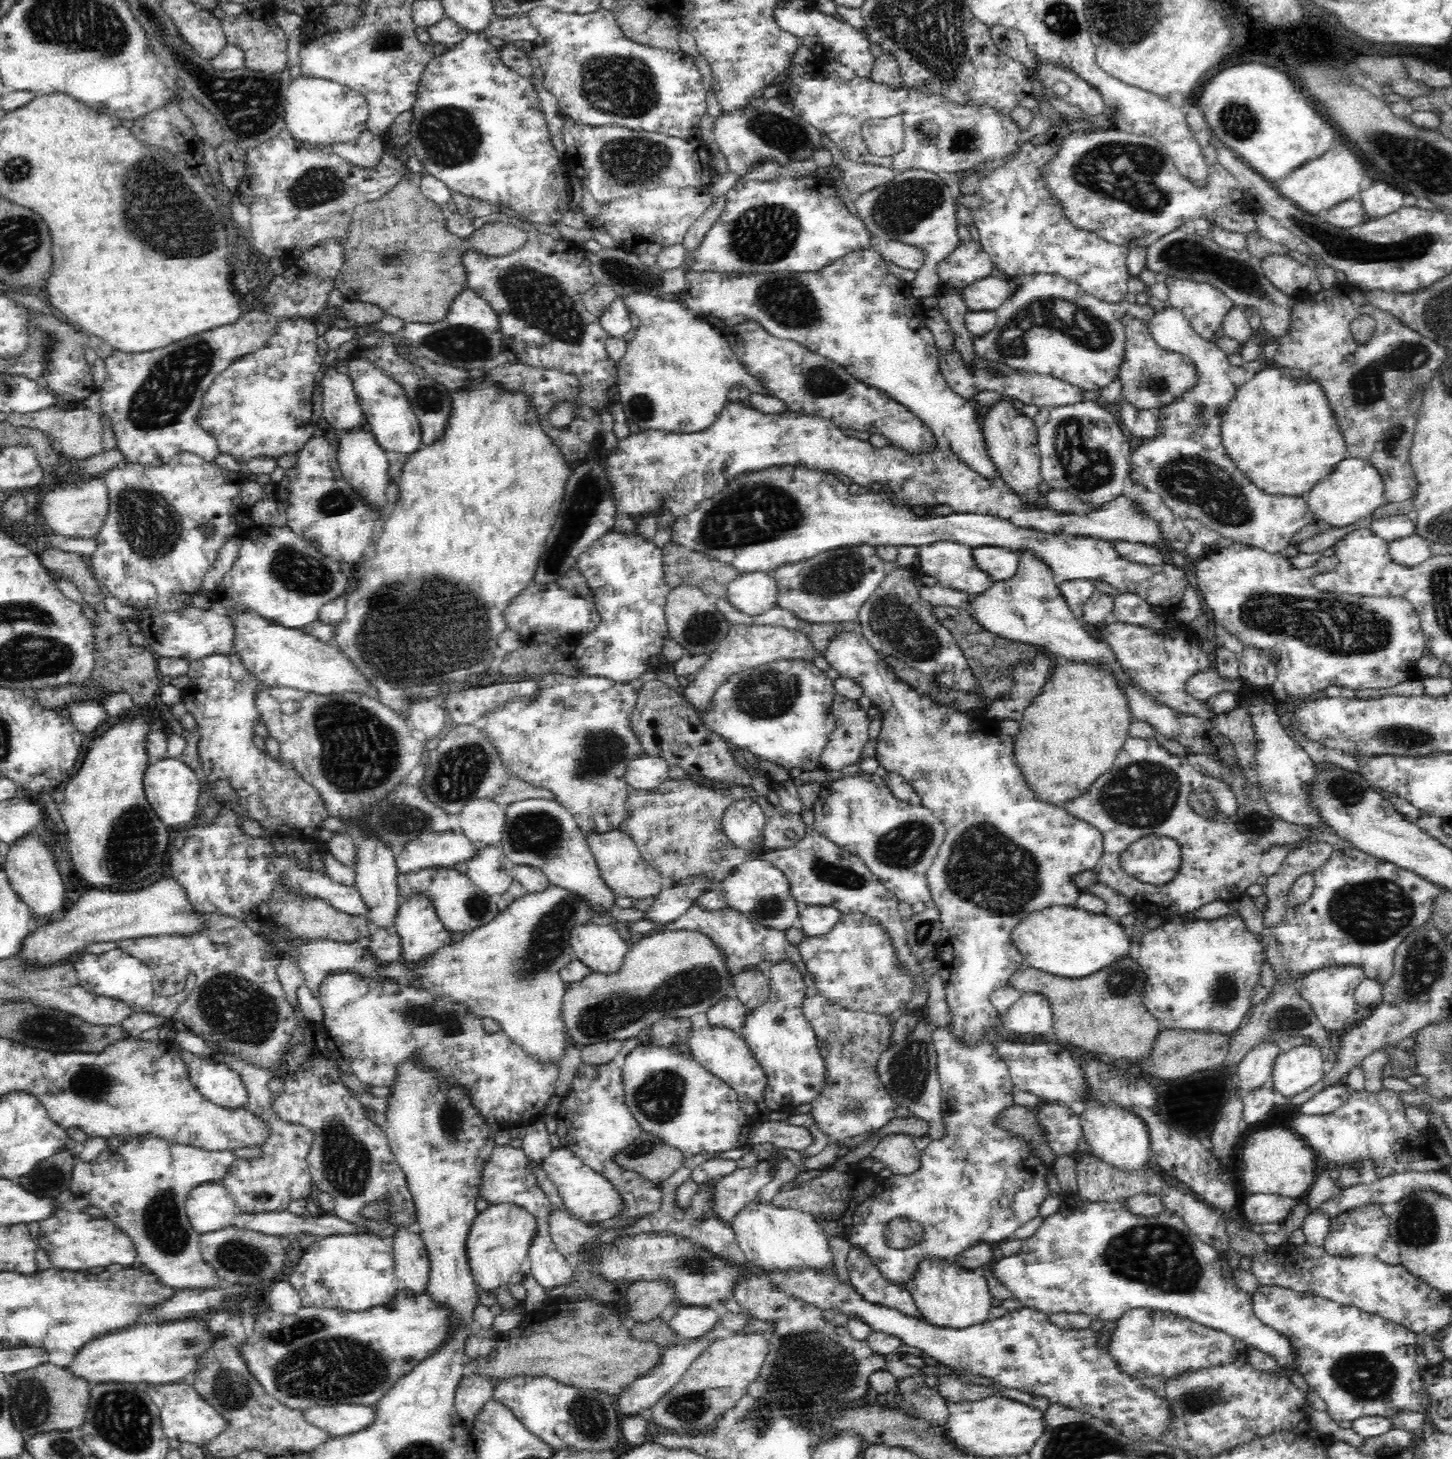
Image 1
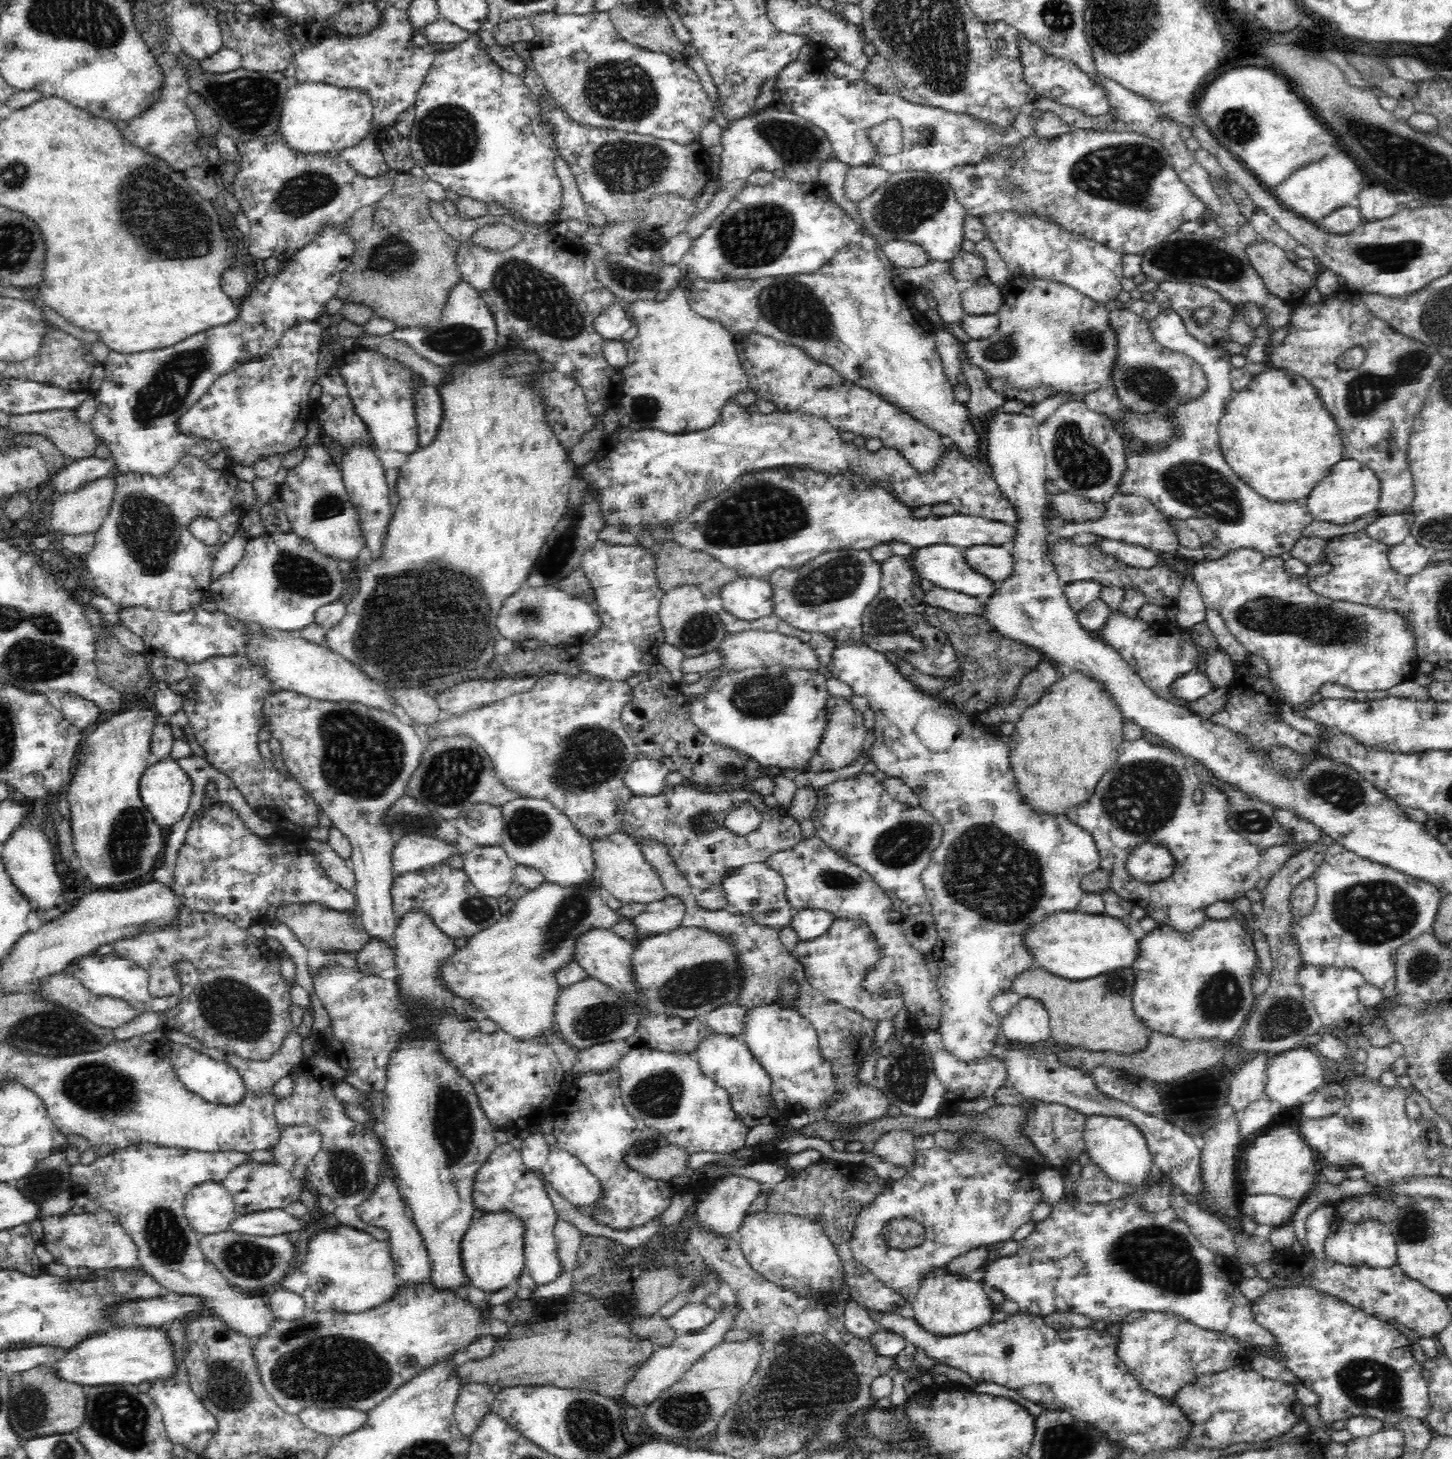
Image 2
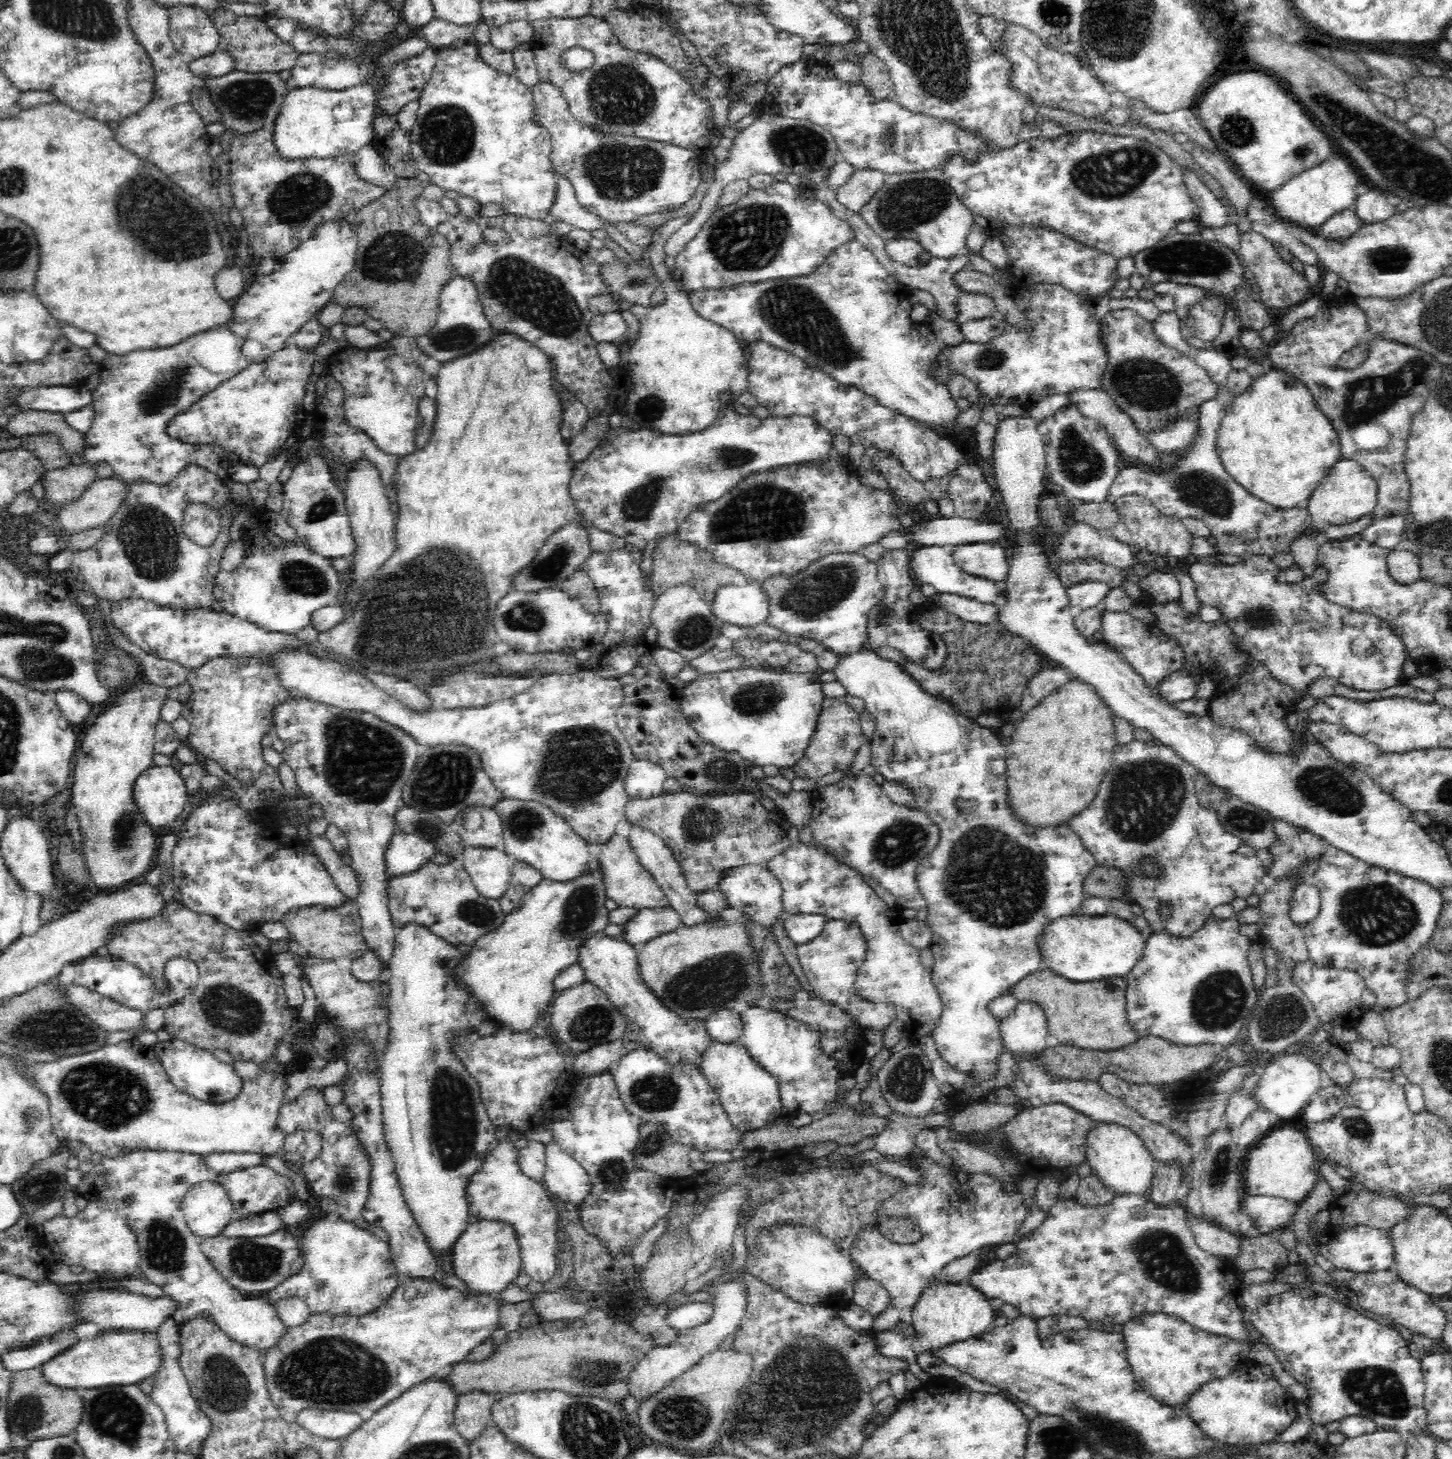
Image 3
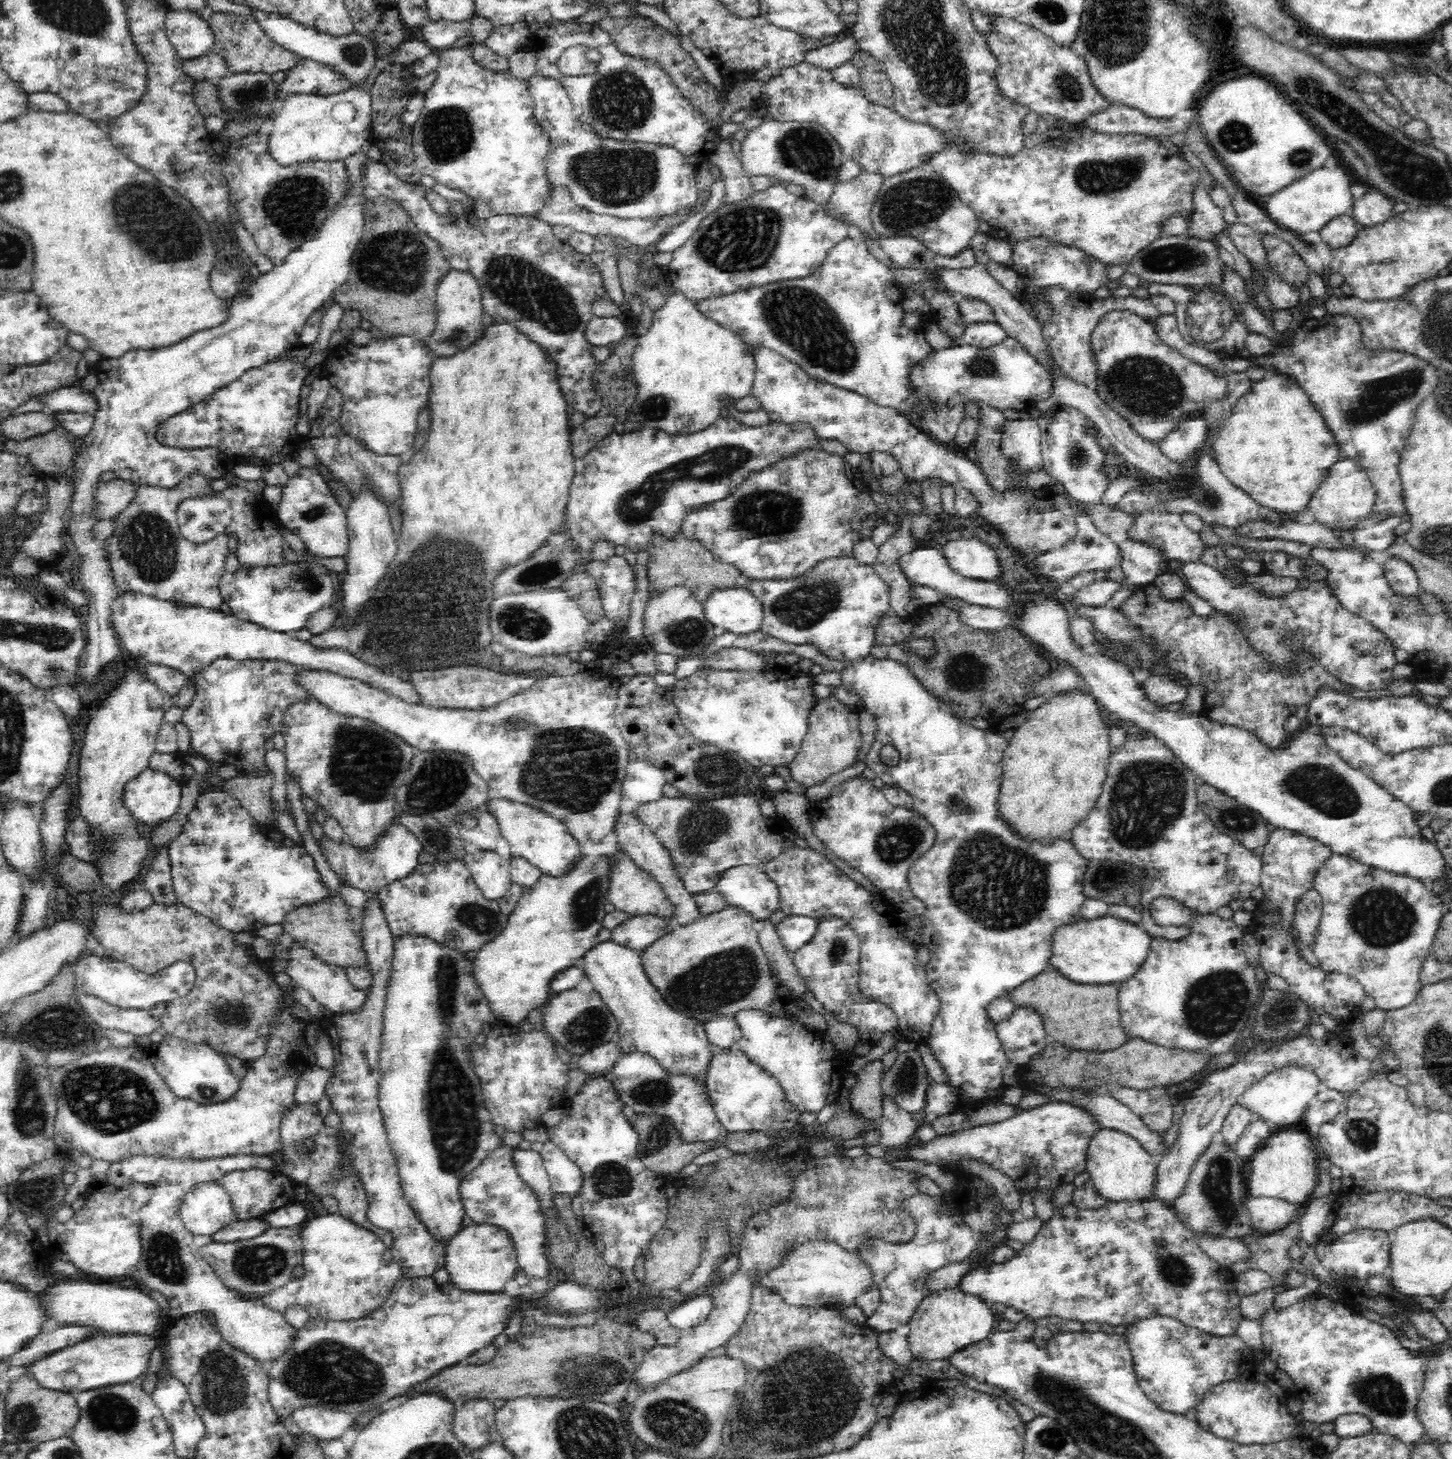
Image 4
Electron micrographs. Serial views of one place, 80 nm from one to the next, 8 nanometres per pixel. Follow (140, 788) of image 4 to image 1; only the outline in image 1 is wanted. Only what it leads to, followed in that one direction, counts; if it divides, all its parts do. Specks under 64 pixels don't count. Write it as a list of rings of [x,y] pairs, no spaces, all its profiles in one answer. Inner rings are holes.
[[[168,756],[148,765],[144,776],[144,791],[152,810],[158,813],[160,820],[169,828],[188,826],[195,823],[198,798],[202,794],[202,781],[192,766],[182,759],[170,758]]]

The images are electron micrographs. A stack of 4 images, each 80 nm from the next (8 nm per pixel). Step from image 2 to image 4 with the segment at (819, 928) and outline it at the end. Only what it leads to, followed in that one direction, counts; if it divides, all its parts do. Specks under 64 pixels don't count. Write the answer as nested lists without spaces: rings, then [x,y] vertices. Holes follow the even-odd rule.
[[[790,915],[776,925],[776,932],[783,946],[795,951],[814,938],[819,920],[811,916]]]

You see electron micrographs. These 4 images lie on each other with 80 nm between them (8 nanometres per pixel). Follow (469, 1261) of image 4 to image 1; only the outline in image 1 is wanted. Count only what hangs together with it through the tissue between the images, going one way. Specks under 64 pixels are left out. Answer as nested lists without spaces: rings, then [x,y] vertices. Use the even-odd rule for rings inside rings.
[[[510,1201],[492,1203],[479,1212],[468,1234],[466,1250],[472,1267],[476,1287],[486,1292],[493,1291],[501,1284],[508,1284],[512,1274],[528,1261],[528,1250],[538,1232],[538,1215],[526,1207]]]

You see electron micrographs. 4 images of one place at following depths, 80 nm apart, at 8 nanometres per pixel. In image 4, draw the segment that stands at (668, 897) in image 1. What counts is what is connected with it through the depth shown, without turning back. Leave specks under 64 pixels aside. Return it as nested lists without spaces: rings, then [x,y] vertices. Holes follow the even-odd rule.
[[[639,914],[631,916],[612,929],[611,939],[630,949],[641,951],[657,938],[672,932],[678,926],[675,917],[660,914]]]

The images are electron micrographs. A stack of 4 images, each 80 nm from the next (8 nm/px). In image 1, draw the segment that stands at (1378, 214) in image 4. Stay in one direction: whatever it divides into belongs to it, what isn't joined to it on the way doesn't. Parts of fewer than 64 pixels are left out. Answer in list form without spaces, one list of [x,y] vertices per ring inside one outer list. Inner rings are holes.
[[[1388,182],[1366,183],[1361,194],[1363,208],[1368,219],[1393,214],[1404,207],[1404,191]]]

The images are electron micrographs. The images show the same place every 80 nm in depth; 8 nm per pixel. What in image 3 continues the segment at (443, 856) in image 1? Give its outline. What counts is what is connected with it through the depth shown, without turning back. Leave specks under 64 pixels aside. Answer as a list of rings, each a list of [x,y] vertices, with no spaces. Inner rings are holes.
[[[396,832],[386,850],[388,877],[397,877],[414,872],[434,860],[440,854],[438,843],[418,834]]]

